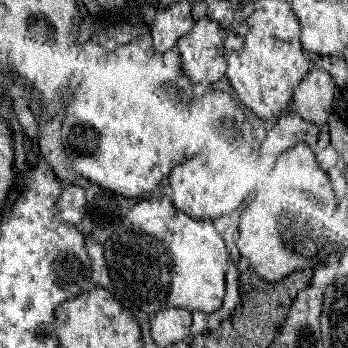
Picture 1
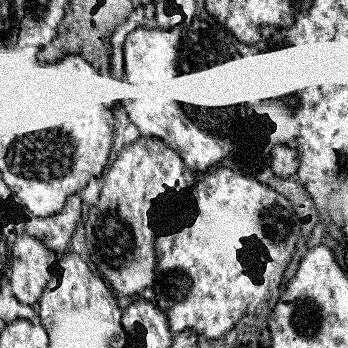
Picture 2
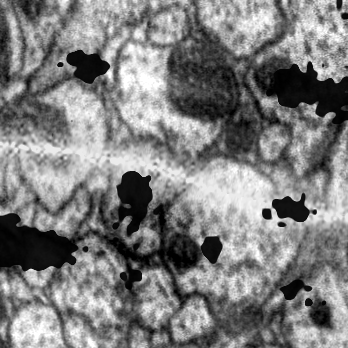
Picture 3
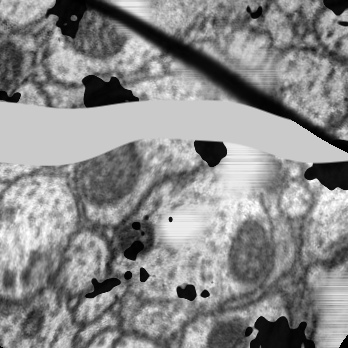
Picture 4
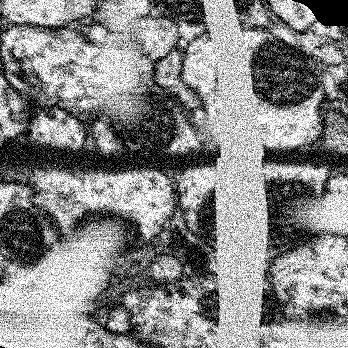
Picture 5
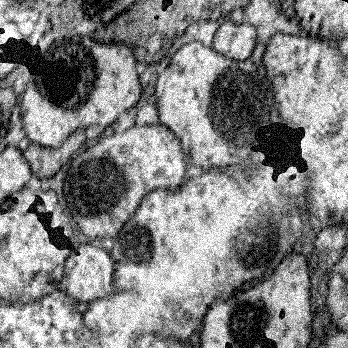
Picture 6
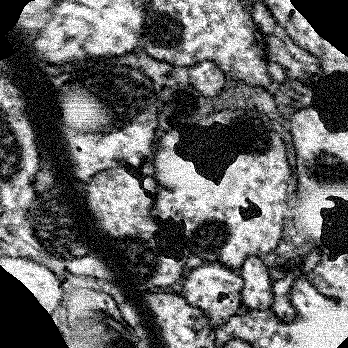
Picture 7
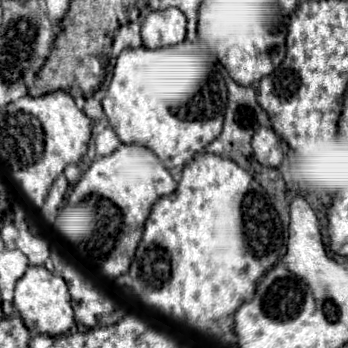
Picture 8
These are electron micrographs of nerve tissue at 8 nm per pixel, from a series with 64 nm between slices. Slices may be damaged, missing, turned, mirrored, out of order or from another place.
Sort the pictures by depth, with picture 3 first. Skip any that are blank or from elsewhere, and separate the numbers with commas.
3, 1, 2, 7, 4, 6, 5, 8

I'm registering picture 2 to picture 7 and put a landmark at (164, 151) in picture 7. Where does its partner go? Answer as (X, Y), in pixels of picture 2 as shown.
(211, 176)

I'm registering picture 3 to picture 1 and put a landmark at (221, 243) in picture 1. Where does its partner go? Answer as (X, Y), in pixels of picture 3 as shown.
(121, 111)

